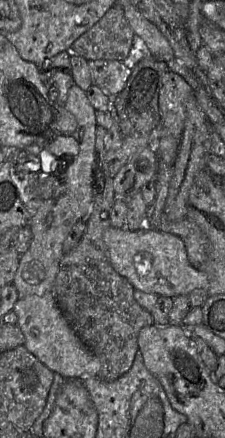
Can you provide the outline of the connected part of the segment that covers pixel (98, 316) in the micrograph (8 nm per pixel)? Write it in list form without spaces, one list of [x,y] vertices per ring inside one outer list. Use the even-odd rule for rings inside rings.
[[[102,126],[96,128],[96,160],[93,183],[94,202],[90,213],[85,219],[86,230],[79,244],[70,252],[65,253],[60,261],[53,288],[53,296],[62,314],[77,334],[81,342],[100,361],[101,369],[97,376],[107,382],[114,381],[127,373],[133,365],[138,352],[138,334],[143,327],[154,324],[151,312],[145,310],[134,298],[133,285],[112,267],[107,248],[104,243],[104,231],[111,226],[109,214],[116,195],[113,188],[113,178],[107,177],[102,171],[102,163],[106,154],[104,137],[107,129]]]

